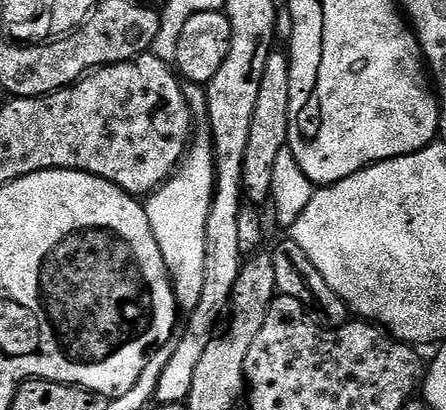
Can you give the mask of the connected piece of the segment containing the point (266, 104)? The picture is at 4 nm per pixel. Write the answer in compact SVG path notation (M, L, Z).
M273 50L265 62L265 74L261 74L261 90L257 90L257 106L253 110L253 123L249 126L249 146L245 146L245 162L243 163L243 194L251 204L263 206L270 201L270 186L273 181L273 166L276 165L277 154L287 146L289 134L289 74L291 62L286 51Z

